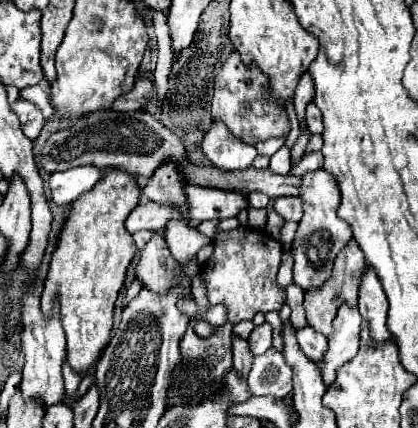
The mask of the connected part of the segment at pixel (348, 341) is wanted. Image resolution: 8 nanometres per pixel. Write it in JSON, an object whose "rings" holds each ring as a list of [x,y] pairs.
{"rings":[[[343,304],[341,310],[337,312],[337,318],[333,320],[333,330],[329,334],[329,348],[319,366],[321,378],[327,388],[335,382],[337,368],[357,354],[359,326],[361,326],[359,310]]]}

